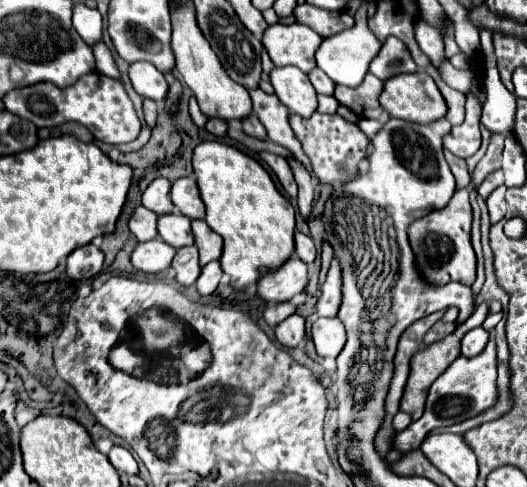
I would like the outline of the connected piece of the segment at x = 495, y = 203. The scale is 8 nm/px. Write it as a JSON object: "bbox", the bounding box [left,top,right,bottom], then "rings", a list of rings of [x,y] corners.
{"bbox":[487,187,505,225],"rings":[[[505,187],[495,189],[489,199],[487,199],[487,207],[489,207],[489,217],[491,217],[491,225],[499,223],[505,217]]]}

